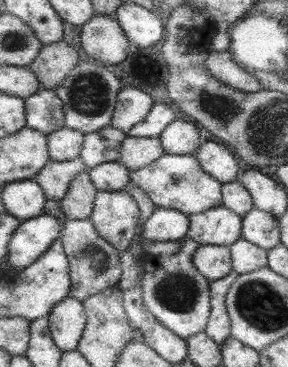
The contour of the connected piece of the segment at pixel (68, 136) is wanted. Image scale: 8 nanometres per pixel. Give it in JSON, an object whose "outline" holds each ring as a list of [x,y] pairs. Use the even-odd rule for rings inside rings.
{"outline":[[[62,128],[48,135],[52,161],[64,162],[81,158],[85,134],[72,128]]]}

